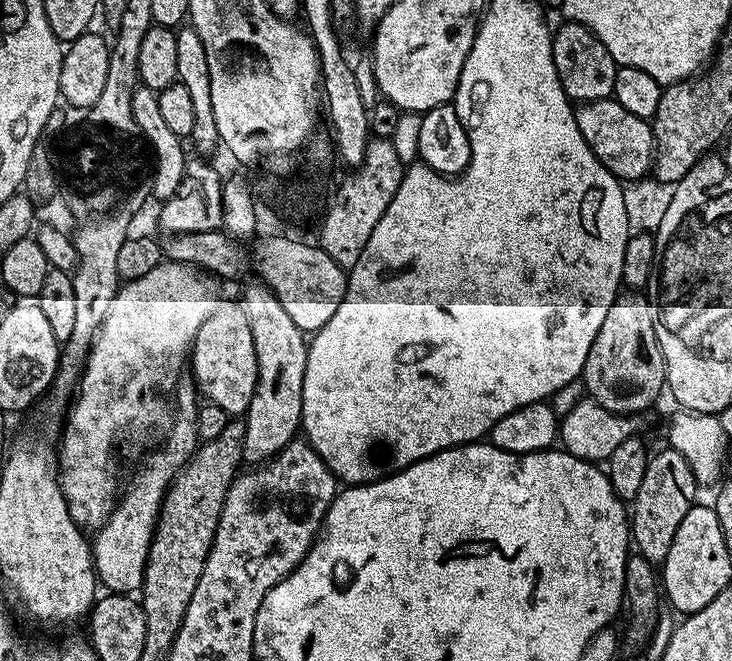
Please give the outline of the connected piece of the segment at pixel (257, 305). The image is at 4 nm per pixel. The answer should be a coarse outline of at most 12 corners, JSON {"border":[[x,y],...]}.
{"border":[[263,282],[245,286],[258,378],[244,460],[301,431],[310,340]]}

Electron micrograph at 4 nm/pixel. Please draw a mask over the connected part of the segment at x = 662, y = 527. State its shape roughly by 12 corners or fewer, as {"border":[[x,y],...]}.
{"border":[[672,447],[632,501],[635,551],[661,565],[698,490]]}

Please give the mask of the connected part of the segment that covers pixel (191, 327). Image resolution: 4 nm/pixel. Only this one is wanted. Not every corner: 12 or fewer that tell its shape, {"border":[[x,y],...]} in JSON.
{"border":[[161,262],[117,291],[79,373],[58,475],[81,530],[116,447],[156,432],[218,305]]}

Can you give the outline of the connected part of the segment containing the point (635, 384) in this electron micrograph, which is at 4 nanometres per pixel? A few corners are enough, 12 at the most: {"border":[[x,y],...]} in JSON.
{"border":[[617,295],[586,354],[582,383],[632,418],[666,388],[656,308]]}

